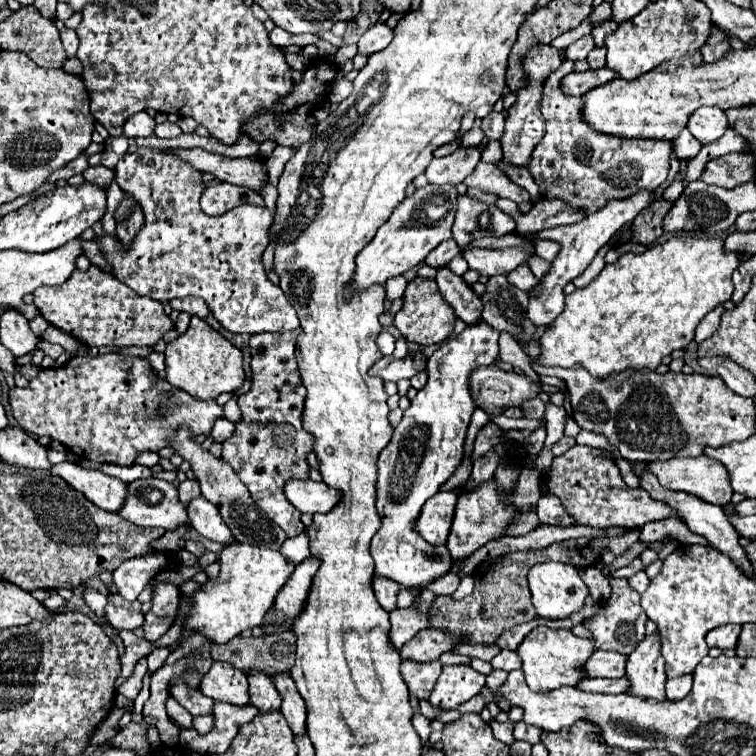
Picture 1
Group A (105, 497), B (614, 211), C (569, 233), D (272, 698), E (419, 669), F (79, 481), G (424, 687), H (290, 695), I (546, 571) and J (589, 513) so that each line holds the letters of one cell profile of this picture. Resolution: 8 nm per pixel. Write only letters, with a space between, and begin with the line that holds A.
A F
B C
D
E G
H
I
J

